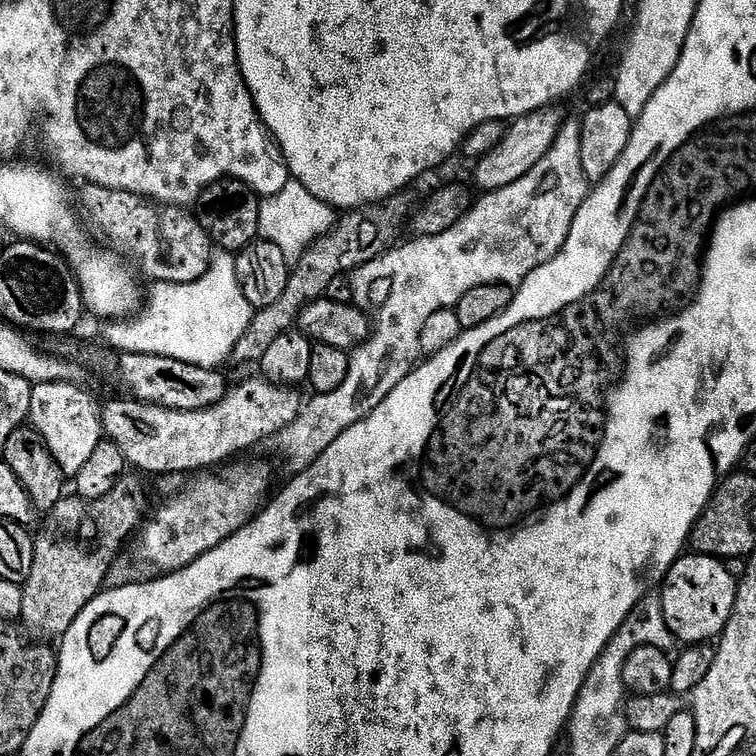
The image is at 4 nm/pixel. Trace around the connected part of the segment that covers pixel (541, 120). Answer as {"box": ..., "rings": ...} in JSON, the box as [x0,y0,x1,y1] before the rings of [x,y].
{"box":[475,107,562,193],"rings":[[[559,107],[540,108],[537,112],[527,112],[524,116],[516,117],[508,124],[506,138],[502,138],[499,146],[490,150],[490,154],[486,154],[481,160],[475,161],[475,187],[480,187],[481,193],[497,192],[500,188],[510,186],[510,182],[518,182],[518,178],[530,174],[530,170],[534,170],[534,166],[538,166],[538,162],[546,158],[550,146],[554,146],[560,133],[562,115],[556,108]]]}

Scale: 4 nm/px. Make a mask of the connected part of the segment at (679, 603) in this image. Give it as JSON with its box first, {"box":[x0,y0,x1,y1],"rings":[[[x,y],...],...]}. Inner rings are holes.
{"box":[658,554,738,646],"rings":[[[699,554],[688,555],[681,555],[664,577],[664,589],[660,592],[658,603],[664,625],[672,631],[673,637],[677,641],[685,640],[685,645],[700,646],[715,641],[728,625],[728,619],[734,610],[738,580],[735,575],[732,577],[728,573],[728,568],[724,565],[727,563],[723,559]]]}

